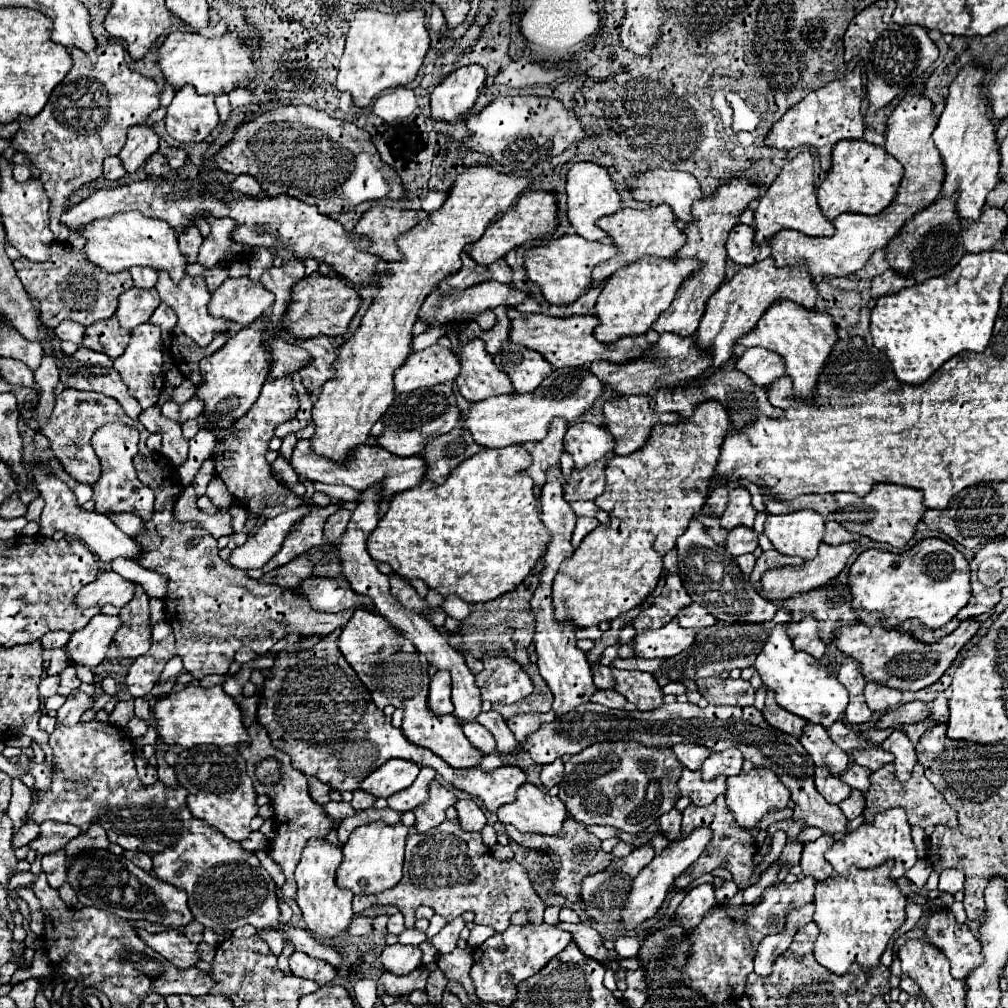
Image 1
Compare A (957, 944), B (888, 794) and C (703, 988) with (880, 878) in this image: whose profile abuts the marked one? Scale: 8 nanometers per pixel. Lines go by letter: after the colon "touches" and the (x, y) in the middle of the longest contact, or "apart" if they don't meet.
A: apart
B: apart
C: touches (814, 891)

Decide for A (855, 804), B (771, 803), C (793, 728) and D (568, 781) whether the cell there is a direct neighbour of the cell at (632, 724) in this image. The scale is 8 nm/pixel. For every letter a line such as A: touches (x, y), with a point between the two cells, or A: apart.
A: touches (842, 813)
B: touches (778, 777)
C: touches (776, 728)
D: touches (606, 741)

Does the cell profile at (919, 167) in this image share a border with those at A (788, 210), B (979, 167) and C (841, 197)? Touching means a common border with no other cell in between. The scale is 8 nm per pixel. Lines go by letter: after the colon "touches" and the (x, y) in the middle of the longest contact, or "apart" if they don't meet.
A: touches (805, 234)
B: touches (940, 156)
C: touches (891, 201)

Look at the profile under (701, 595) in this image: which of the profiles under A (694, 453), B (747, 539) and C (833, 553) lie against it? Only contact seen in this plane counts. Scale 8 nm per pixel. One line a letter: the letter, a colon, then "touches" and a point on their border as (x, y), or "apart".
A: touches (685, 530)
B: touches (728, 552)
C: touches (768, 599)

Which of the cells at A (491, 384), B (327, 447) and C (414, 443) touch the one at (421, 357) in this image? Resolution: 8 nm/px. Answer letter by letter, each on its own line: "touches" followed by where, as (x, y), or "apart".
A: touches (460, 367)
B: touches (396, 370)
C: touches (423, 387)

